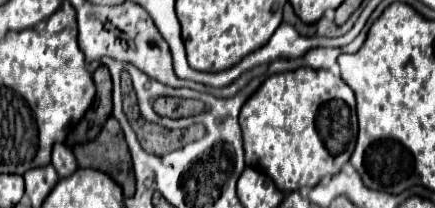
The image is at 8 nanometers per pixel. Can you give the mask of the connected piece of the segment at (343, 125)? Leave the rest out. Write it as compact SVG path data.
M297 69L271 75L243 105L239 113L243 129L243 147L247 167L267 173L279 191L297 191L301 187L315 187L321 177L335 175L349 161L357 141L355 95L351 87L325 69Z

